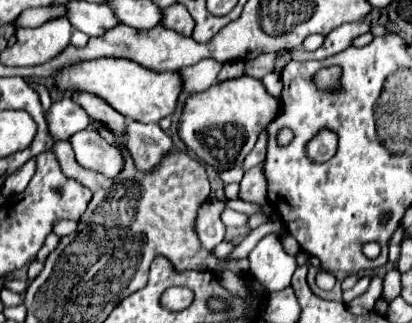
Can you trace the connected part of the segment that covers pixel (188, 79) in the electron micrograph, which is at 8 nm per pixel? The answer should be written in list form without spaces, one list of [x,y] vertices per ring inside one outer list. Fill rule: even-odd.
[[[202,59],[196,65],[190,65],[186,69],[180,69],[178,73],[184,79],[184,95],[196,93],[196,91],[206,91],[216,83],[216,77],[220,73],[223,64],[214,59]]]

